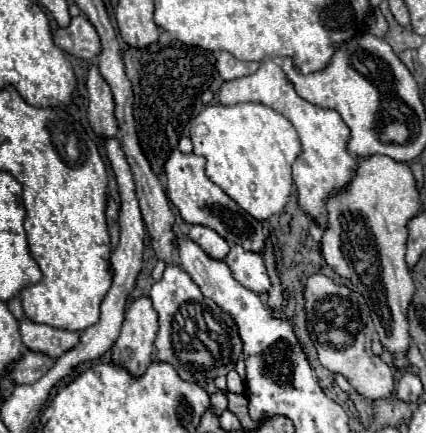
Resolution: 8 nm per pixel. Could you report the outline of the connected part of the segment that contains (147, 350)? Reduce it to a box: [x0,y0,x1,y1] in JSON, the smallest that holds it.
[112,296,158,376]

